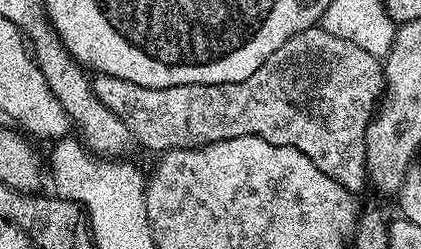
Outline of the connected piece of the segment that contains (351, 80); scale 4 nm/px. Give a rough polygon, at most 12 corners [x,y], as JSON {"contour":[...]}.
{"contour":[[309,27],[252,77],[95,74],[153,153],[255,135],[351,193],[384,63]]}

